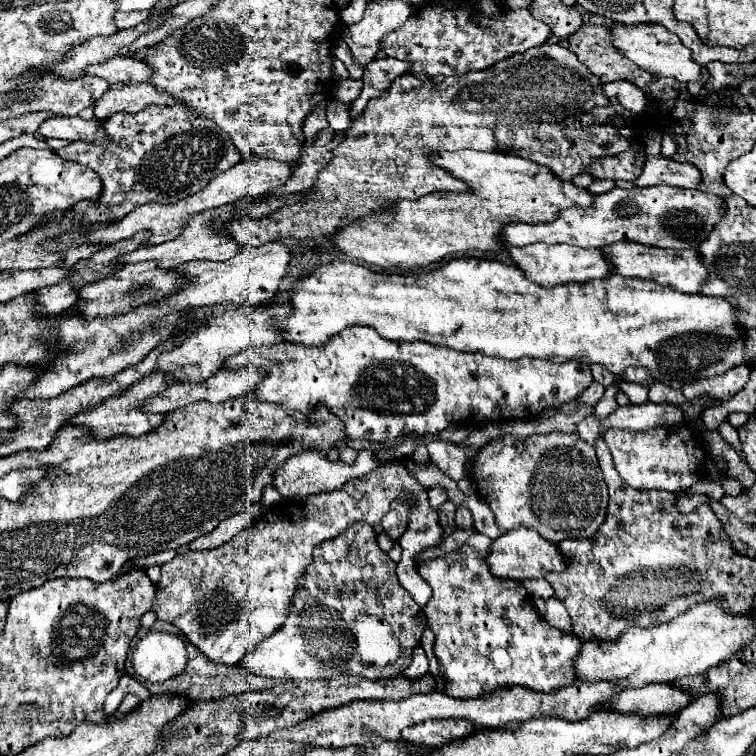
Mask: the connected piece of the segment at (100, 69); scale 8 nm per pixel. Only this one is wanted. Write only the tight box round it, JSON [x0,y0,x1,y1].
[92,56,152,84]

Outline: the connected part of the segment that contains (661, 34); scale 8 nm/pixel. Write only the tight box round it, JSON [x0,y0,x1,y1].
[612,24,704,84]

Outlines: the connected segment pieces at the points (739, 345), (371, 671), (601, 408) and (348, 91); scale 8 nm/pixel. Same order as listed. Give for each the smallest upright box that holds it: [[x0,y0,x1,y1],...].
[[284,258,748,390],[240,522,424,680],[594,380,622,418],[334,80,362,102]]

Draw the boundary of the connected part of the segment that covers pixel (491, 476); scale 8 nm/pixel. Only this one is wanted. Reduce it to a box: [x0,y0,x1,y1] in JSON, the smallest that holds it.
[472,432,608,542]

